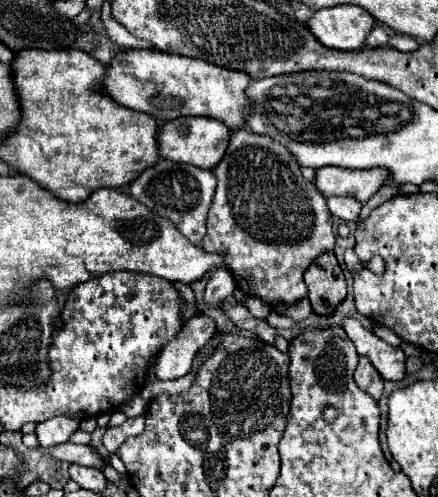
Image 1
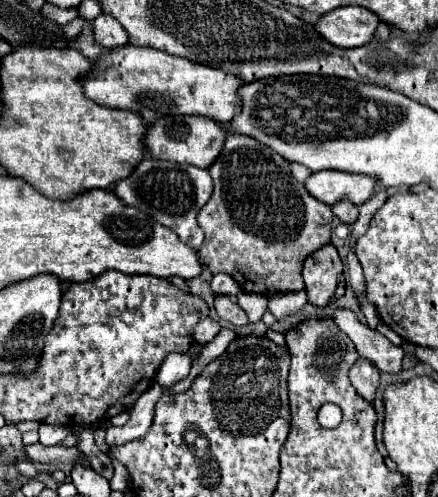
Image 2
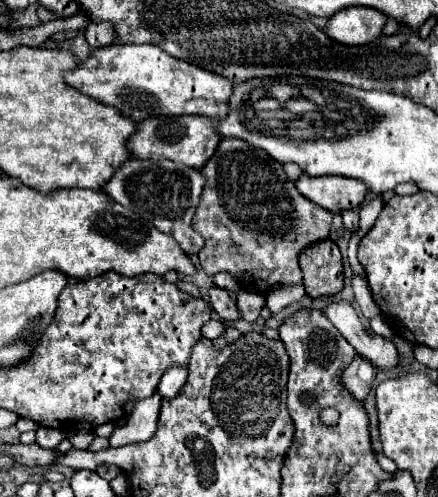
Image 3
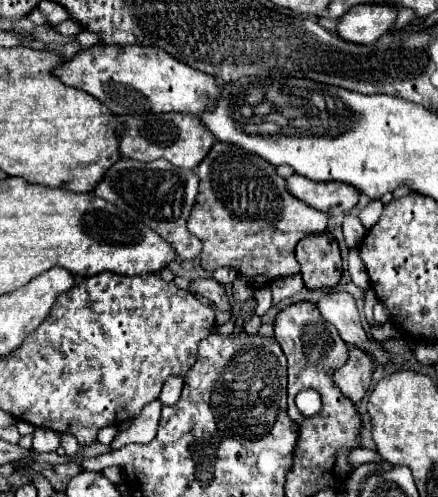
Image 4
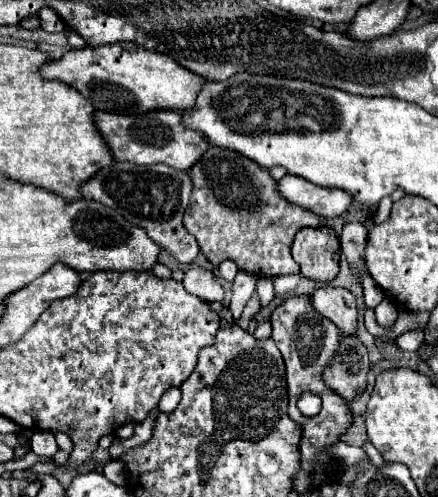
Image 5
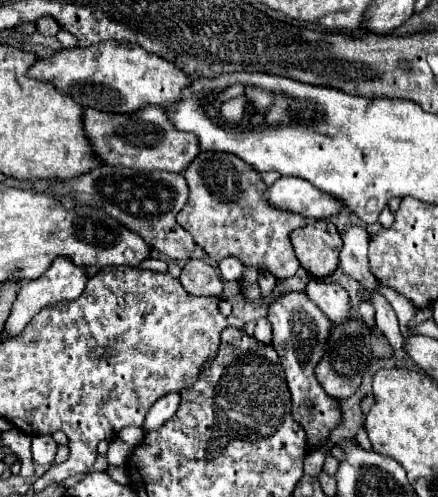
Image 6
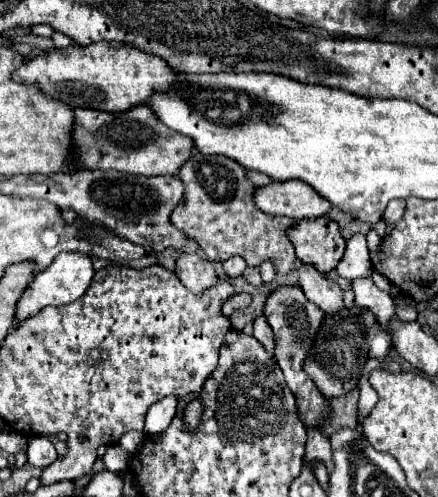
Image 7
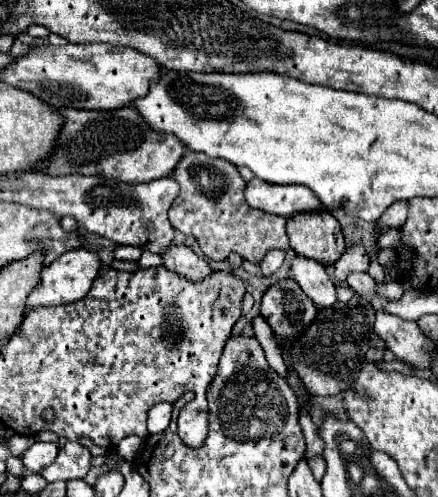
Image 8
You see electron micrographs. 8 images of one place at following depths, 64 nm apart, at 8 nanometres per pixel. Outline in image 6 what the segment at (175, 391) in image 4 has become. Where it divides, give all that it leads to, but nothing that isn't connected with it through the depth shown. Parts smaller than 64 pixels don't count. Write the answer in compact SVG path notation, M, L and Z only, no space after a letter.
M168 394L162 396L146 414L146 422L144 422L144 430L152 432L156 428L160 428L160 424L166 424L168 418L172 418L176 414L176 408L180 404L180 394Z

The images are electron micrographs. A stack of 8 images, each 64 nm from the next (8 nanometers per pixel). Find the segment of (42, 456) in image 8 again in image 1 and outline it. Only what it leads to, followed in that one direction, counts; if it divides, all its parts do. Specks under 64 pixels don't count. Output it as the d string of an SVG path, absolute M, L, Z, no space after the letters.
M54 416L42 424L36 426L36 434L38 434L38 444L40 446L56 446L62 444L70 438L70 434L78 428L80 420L72 418L72 416Z

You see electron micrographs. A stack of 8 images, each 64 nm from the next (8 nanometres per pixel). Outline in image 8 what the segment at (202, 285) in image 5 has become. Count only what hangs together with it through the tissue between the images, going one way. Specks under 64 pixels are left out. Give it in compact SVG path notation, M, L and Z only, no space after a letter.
M170 244L166 248L166 252L162 254L162 266L192 280L198 282L202 278L206 278L210 274L210 266L206 260L202 260L200 256L196 256L188 246L184 244Z

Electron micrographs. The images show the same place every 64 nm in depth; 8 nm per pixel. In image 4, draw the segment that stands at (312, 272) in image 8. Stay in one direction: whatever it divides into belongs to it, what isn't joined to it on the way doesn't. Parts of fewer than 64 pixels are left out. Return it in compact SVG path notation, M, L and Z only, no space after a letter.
M326 290L324 296L316 302L320 314L336 326L336 330L340 332L344 342L356 344L364 350L370 350L376 356L378 364L386 364L390 358L388 354L382 350L380 344L368 342L366 332L360 324L360 316L356 310L356 300L352 294L342 292L342 290Z

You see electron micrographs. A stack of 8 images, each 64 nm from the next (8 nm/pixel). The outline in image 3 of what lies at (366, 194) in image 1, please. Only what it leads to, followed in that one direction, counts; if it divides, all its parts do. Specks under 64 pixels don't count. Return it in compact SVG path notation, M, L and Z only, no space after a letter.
M300 176L296 182L296 188L304 198L312 200L316 206L328 210L328 212L342 212L342 210L358 210L360 202L364 200L366 186L358 180L344 180L342 176Z

